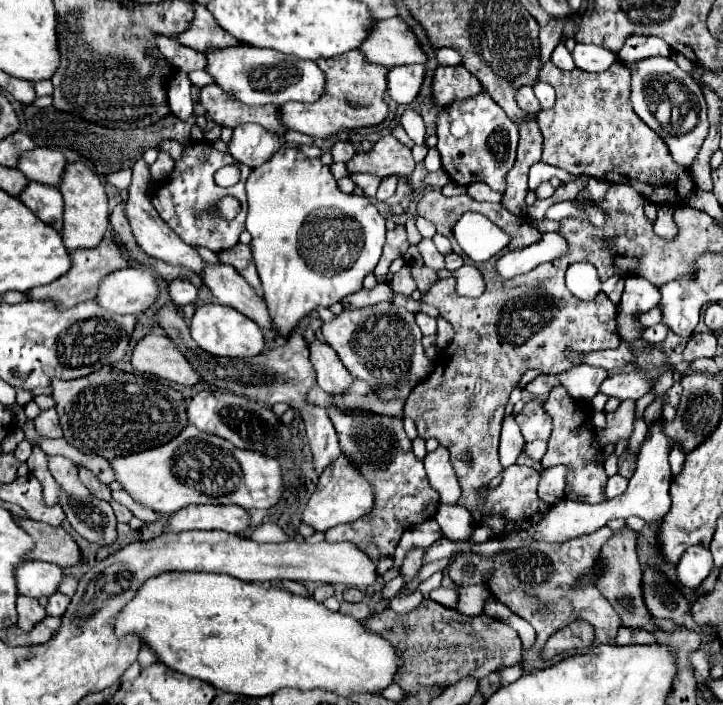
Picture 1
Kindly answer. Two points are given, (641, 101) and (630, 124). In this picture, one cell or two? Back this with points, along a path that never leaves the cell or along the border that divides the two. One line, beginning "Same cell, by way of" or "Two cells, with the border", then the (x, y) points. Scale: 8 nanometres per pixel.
Two cells, with the border (624, 66), (631, 73), (629, 104), (632, 104), (633, 112), (650, 129), (653, 129), (653, 132), (656, 132), (657, 136), (660, 136), (665, 144)

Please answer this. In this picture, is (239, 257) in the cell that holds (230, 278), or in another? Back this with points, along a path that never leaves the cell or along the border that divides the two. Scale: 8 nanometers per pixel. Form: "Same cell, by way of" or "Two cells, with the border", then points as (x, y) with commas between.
Two cells, with the border (222, 264), (232, 266), (254, 289), (260, 290)

